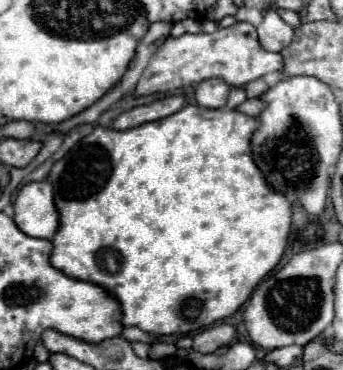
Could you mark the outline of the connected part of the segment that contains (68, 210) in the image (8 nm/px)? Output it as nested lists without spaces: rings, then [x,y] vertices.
[[[184,106],[180,112],[168,118],[154,120],[124,132],[96,126],[92,134],[82,138],[62,160],[58,160],[52,166],[48,178],[54,186],[56,192],[54,200],[60,212],[60,228],[52,240],[54,244],[50,256],[52,266],[72,278],[80,278],[104,286],[122,304],[122,324],[138,326],[144,332],[150,332],[154,336],[192,334],[210,326],[216,320],[234,314],[250,298],[258,282],[280,262],[286,248],[290,222],[292,222],[292,204],[288,202],[288,198],[284,198],[284,194],[276,194],[276,190],[272,190],[272,186],[264,182],[264,174],[256,170],[256,164],[252,162],[252,154],[248,154],[248,138],[252,138],[252,130],[256,130],[256,116],[248,116],[228,108],[210,110],[202,106]]]

